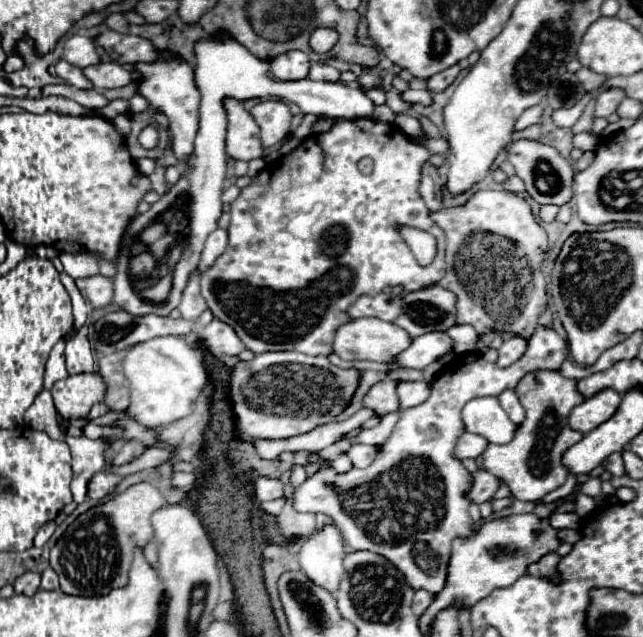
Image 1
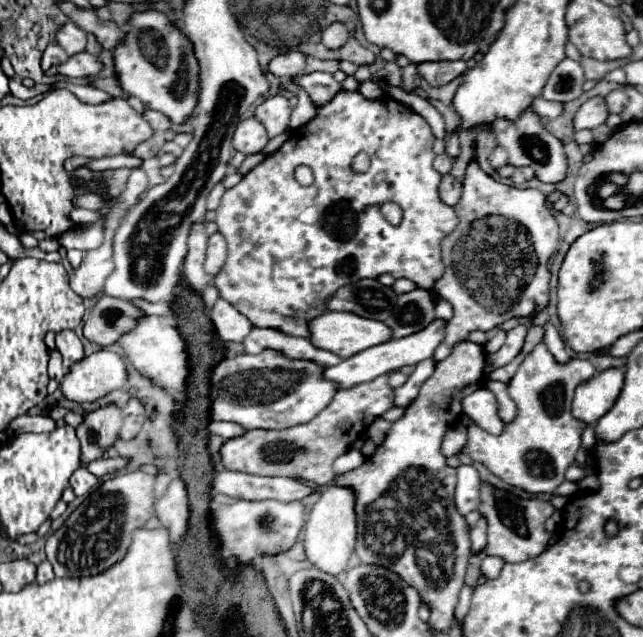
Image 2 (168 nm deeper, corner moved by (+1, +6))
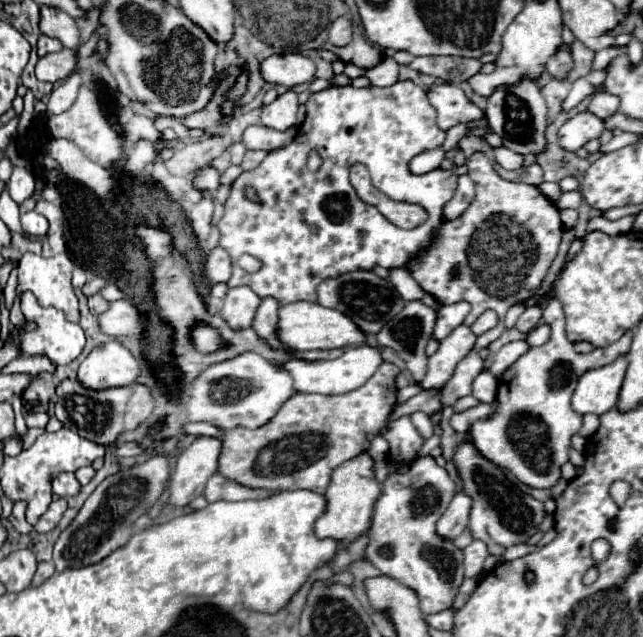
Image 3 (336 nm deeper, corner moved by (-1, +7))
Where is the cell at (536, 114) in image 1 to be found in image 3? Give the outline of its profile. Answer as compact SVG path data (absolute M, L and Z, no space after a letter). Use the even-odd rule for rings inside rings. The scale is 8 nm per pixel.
M586 76L578 78L578 80L574 82L574 86L572 86L568 98L566 98L564 104L562 104L562 110L572 110L578 102L582 102L582 100L584 100L586 96L590 96L590 94L594 94L594 88L590 86L588 78L586 78Z

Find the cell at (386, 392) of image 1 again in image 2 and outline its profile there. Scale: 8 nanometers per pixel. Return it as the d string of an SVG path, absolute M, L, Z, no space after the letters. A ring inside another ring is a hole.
M380 375L372 383L360 383L350 389L338 389L330 405L318 413L310 423L294 425L282 431L252 429L238 439L230 439L222 445L222 463L230 471L242 471L252 475L282 475L310 481L314 485L328 485L334 477L332 463L338 455L362 437L376 417L394 405L394 389L388 383L388 375Z

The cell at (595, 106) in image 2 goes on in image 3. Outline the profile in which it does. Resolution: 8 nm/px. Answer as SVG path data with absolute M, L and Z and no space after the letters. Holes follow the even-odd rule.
M580 112L578 116L574 116L570 122L566 122L560 128L558 138L560 138L560 146L564 150L576 152L590 140L600 138L602 132L604 132L604 122L600 118L594 118L594 114L590 114L590 112Z

